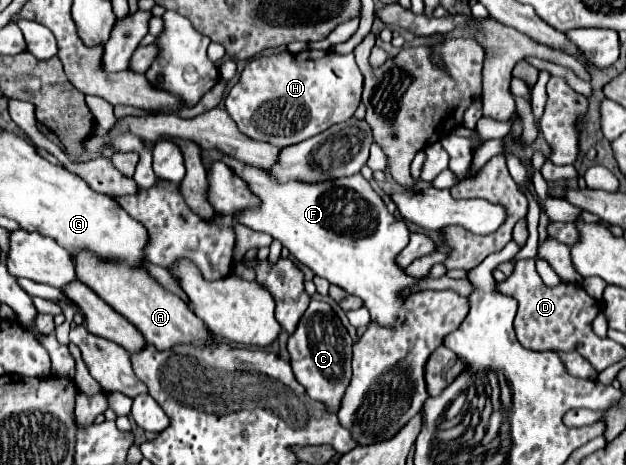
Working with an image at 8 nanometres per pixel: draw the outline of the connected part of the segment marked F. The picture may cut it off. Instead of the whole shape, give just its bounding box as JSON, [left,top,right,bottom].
[201,149,419,325]

